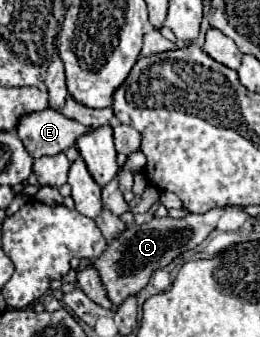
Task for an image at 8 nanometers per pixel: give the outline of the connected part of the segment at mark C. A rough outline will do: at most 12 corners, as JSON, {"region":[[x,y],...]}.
{"region":[[225,210],[127,228],[95,260],[115,306],[199,246]]}

